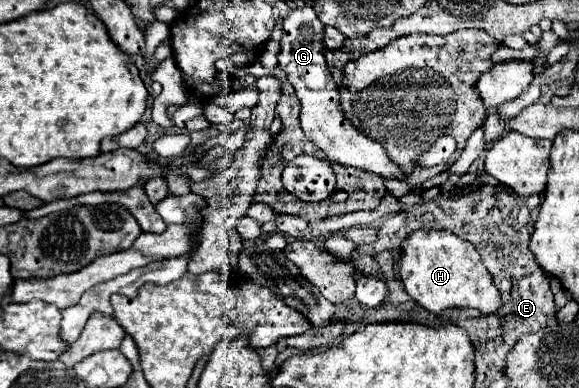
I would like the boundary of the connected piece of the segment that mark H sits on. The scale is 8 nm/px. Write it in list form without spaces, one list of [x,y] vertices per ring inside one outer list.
[[[416,231],[404,241],[400,259],[400,279],[406,293],[426,311],[440,315],[446,309],[472,307],[484,315],[502,307],[500,291],[492,283],[492,275],[484,267],[472,243],[450,231]]]

